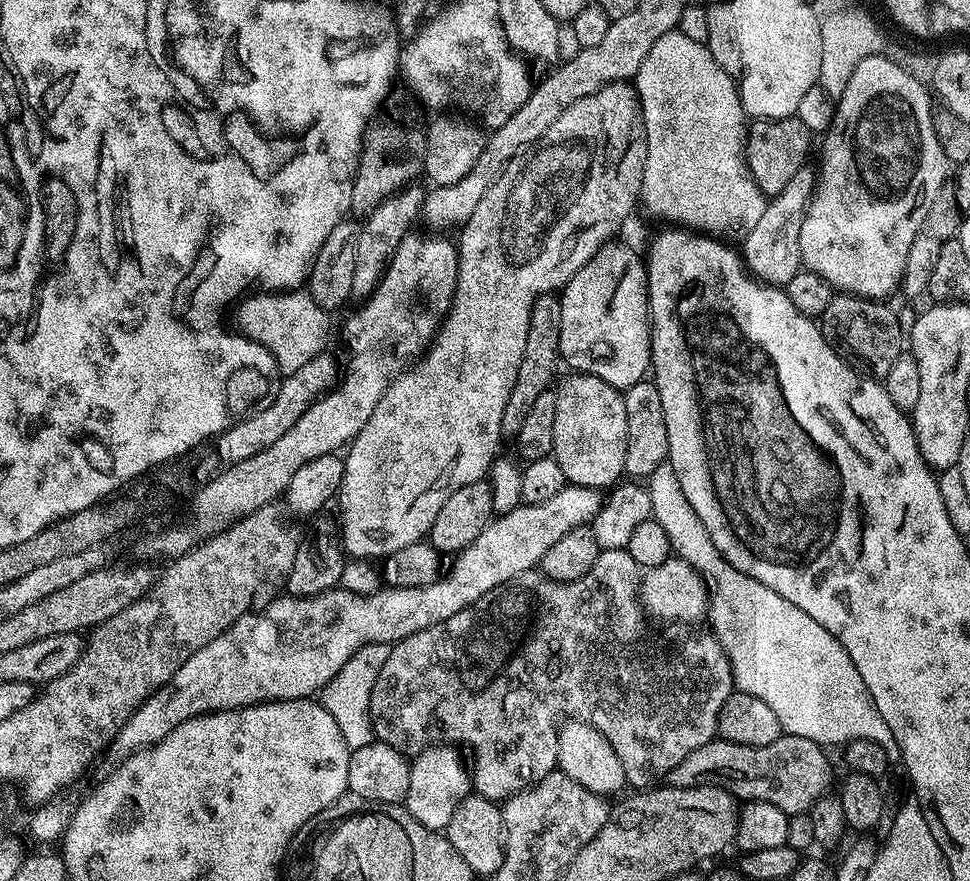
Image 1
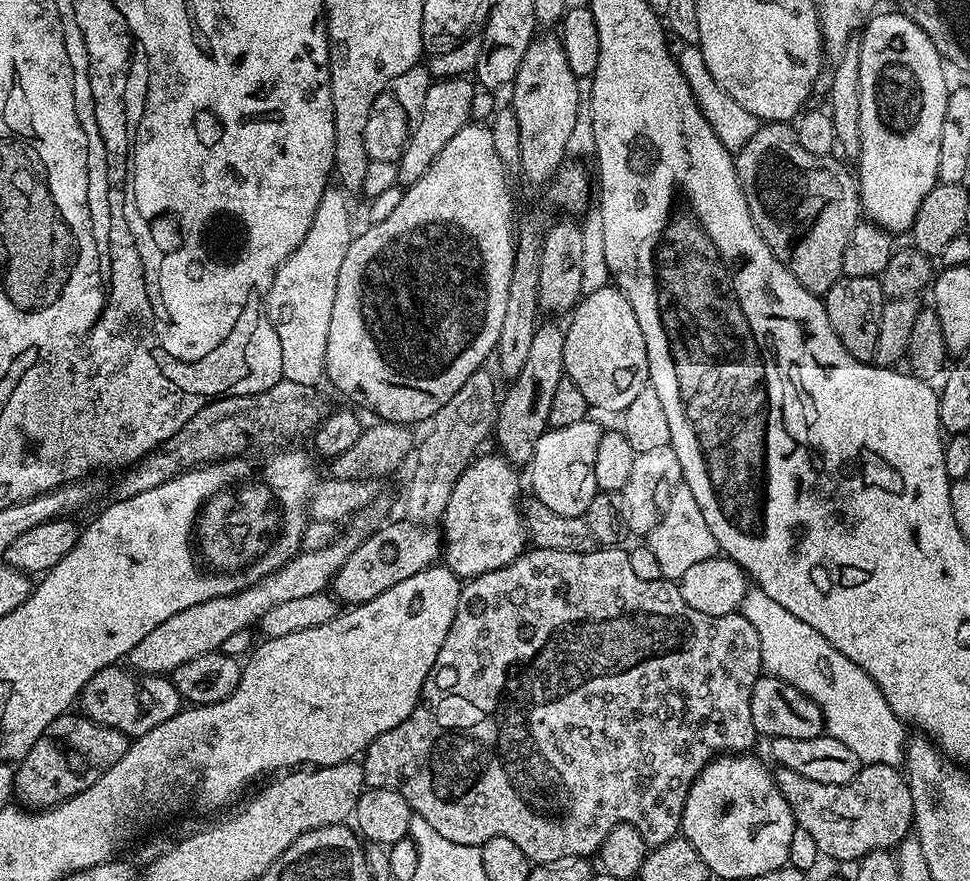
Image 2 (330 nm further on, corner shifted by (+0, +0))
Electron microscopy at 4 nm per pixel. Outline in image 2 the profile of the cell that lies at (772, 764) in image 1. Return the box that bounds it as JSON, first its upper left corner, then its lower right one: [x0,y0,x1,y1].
[774,764,914,862]

